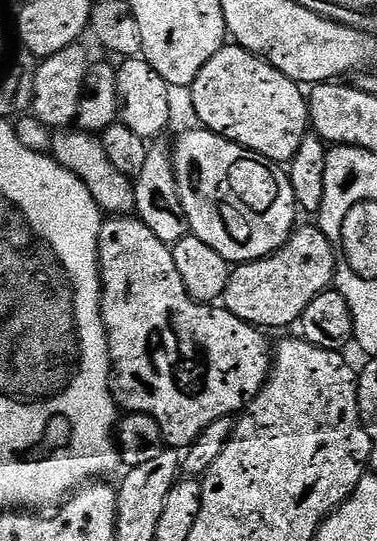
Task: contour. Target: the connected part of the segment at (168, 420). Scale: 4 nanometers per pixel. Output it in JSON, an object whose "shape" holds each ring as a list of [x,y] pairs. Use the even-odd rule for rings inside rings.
{"shape":[[[109,216],[102,221],[99,232],[99,265],[101,267],[101,319],[105,321],[105,335],[109,337],[109,360],[111,363],[111,389],[114,399],[122,411],[134,414],[150,414],[161,426],[165,437],[165,445],[169,448],[188,448],[193,441],[207,428],[207,424],[215,424],[215,420],[237,416],[244,411],[255,396],[265,387],[269,380],[269,371],[273,364],[271,342],[265,339],[264,329],[252,326],[250,322],[239,320],[230,310],[217,304],[196,302],[183,288],[183,276],[175,268],[172,249],[147,224],[143,224],[136,216]]]}

